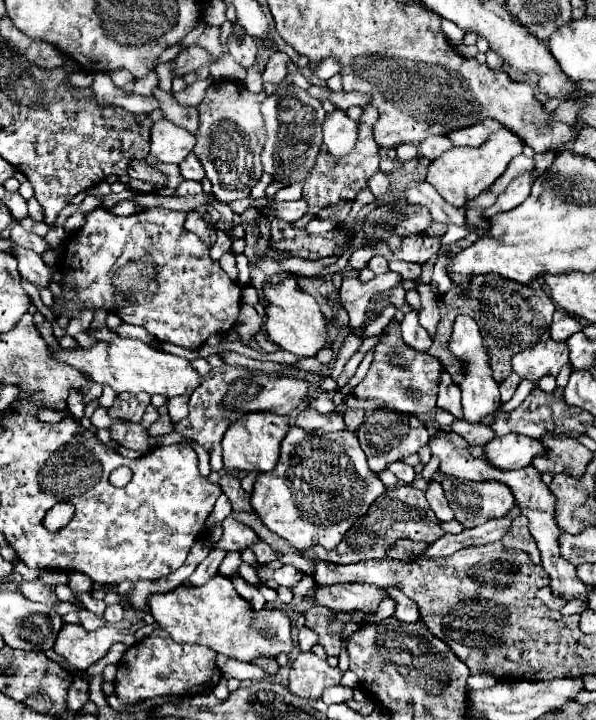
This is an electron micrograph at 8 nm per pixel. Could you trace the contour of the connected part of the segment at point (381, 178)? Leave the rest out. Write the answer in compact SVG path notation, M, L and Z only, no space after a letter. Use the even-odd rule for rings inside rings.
M379 171L369 179L368 187L375 196L380 196L388 193L389 182L386 175Z

